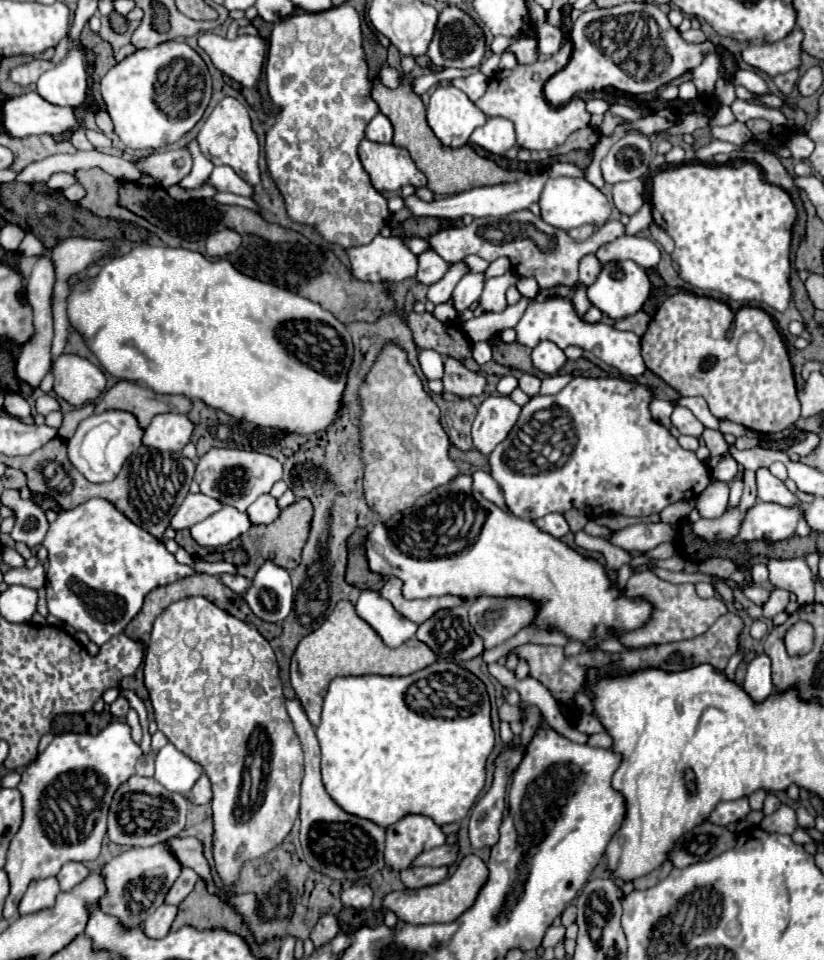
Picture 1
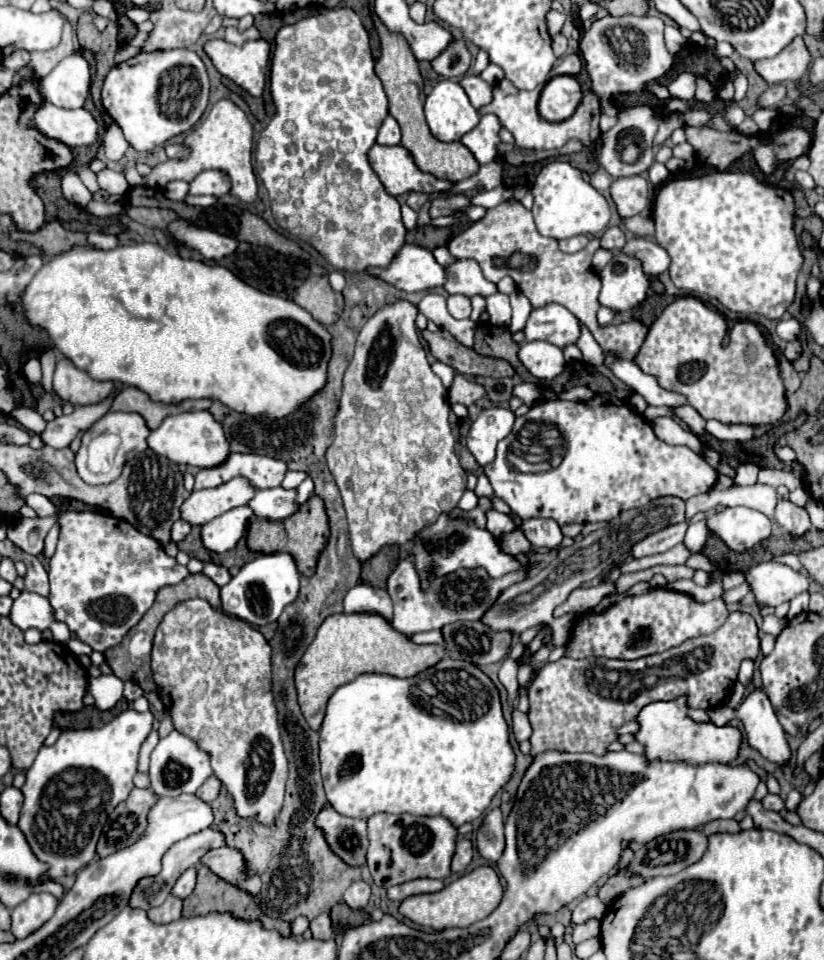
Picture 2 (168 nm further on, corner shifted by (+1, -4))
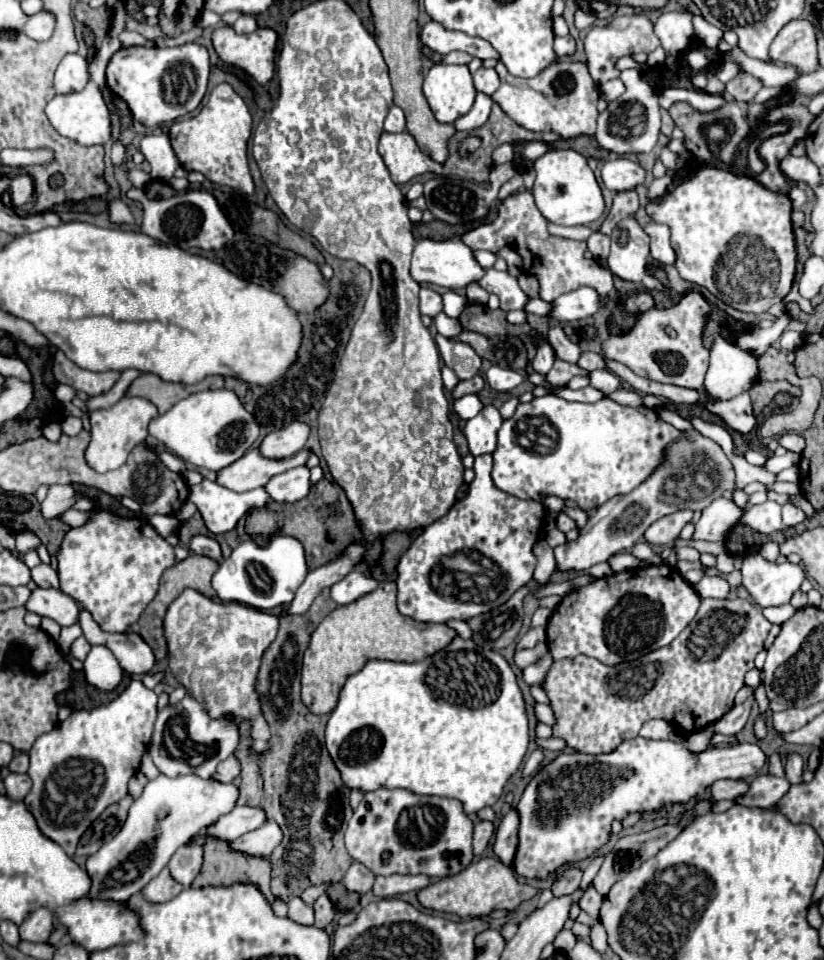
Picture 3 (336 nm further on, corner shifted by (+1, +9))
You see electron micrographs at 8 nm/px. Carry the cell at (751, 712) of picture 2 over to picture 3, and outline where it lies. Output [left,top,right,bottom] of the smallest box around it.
[785,753,805,785]

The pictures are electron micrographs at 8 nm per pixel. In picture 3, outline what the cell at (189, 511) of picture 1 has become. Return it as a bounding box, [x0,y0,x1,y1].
[217,447,313,491]

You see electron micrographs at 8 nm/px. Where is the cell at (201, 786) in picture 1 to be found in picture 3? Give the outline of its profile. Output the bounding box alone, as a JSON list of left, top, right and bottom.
[215,755,241,783]

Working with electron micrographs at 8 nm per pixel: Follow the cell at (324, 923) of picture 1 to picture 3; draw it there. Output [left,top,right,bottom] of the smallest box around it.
[313,895,335,929]

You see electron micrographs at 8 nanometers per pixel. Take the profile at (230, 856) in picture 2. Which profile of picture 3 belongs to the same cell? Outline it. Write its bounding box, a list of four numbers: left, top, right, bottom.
[231,821,283,855]

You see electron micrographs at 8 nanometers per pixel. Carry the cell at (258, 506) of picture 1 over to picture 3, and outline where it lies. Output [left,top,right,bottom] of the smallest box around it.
[265,467,311,503]

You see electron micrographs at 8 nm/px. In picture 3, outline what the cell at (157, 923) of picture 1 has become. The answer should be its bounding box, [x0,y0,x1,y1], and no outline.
[141,869,183,903]

